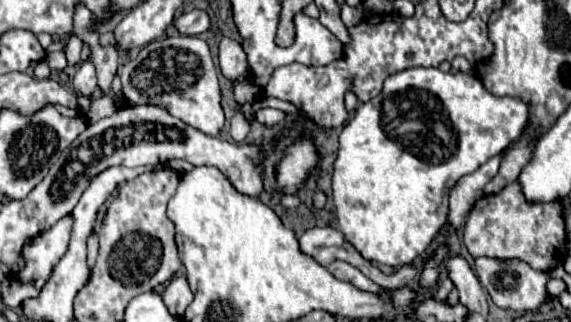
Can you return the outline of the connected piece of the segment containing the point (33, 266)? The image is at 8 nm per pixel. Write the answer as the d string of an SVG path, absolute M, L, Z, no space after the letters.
M61 218L51 230L43 232L39 238L31 240L23 248L25 270L19 274L21 282L33 282L40 290L49 279L59 259L67 252L69 238L73 230L73 218Z

